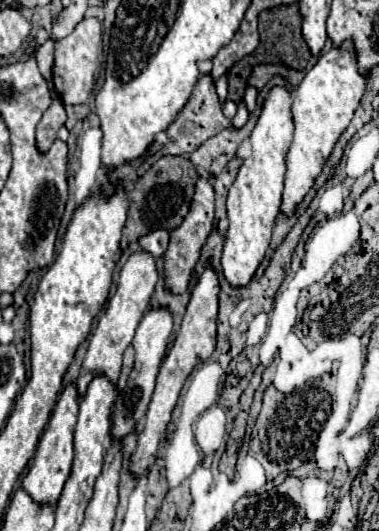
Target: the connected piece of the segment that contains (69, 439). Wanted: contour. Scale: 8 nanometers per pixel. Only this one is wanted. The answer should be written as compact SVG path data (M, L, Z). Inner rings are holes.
M73 380L65 390L61 392L61 398L51 414L51 420L45 428L45 432L39 438L33 464L27 472L27 478L23 478L23 488L31 494L35 502L51 502L55 504L59 500L59 494L63 490L65 480L69 478L71 472L71 462L73 462L73 428L77 424L77 414L79 414L79 392L77 392L77 382Z

